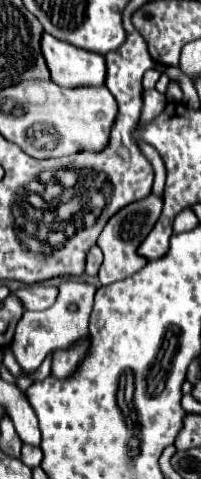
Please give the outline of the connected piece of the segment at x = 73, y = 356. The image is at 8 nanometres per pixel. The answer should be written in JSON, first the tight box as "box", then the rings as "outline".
{"box":[51,339,89,379],"outline":[[[87,339],[87,341],[79,341],[79,345],[73,345],[73,347],[67,349],[67,351],[57,351],[57,353],[53,355],[51,373],[53,373],[55,377],[59,377],[59,379],[69,377],[69,375],[77,369],[79,361],[85,357],[87,349],[89,349],[89,339]]]}

